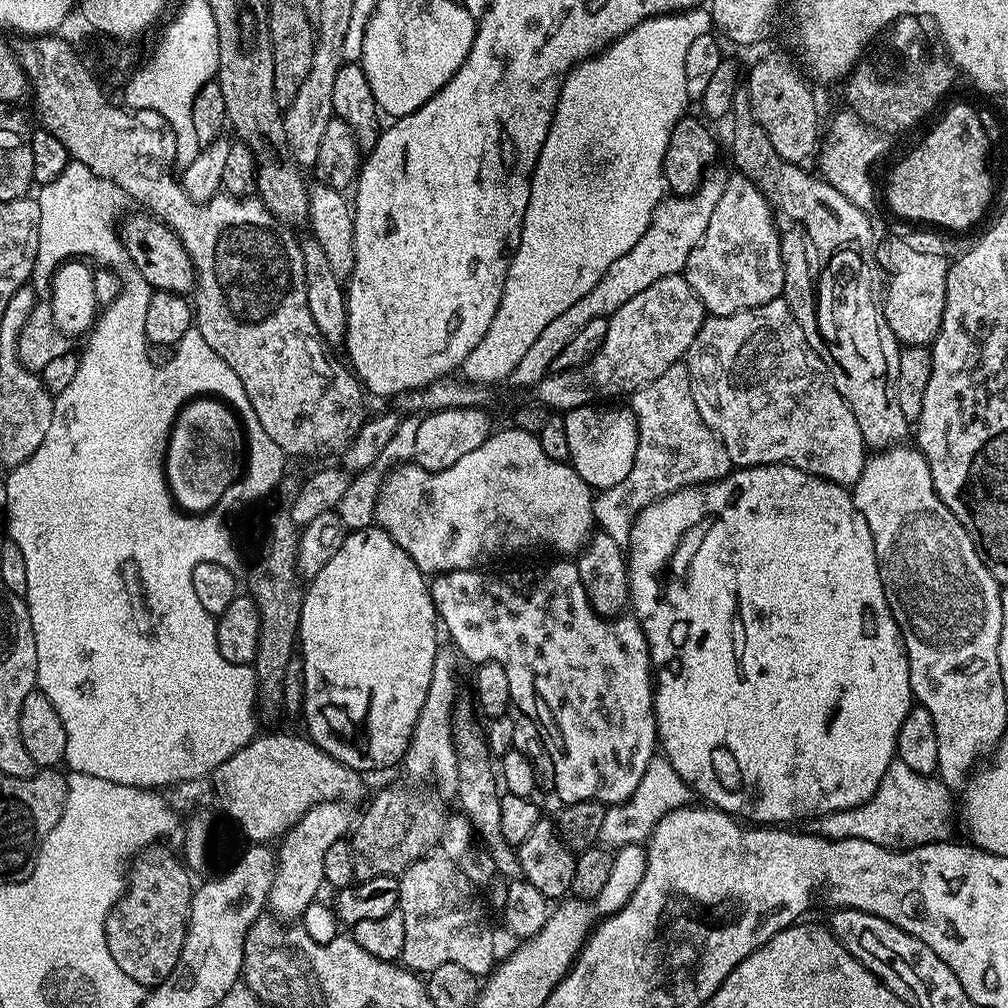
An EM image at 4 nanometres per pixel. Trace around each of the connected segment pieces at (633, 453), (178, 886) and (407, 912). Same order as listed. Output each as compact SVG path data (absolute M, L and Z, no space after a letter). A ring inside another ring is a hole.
M616 406L578 407L565 413L569 463L584 482L595 491L616 486L630 474L637 456L637 420L631 409Z
M156 850L145 851L131 865L130 875L126 880L126 891L112 907L112 913L106 921L106 942L110 946L110 954L114 954L114 962L118 962L118 966L122 966L122 971L130 978L134 978L134 982L145 986L160 984L174 970L182 954L184 935L188 929L188 911L192 909L194 891L191 876L193 873L179 855L176 857L168 852L152 851Z
M436 850L411 864L398 878L398 910L406 926L400 960L403 967L417 974L427 974L446 962L455 962L477 978L484 978L497 963L496 936L488 921L489 909L483 899L480 901L471 878L460 867L443 851Z

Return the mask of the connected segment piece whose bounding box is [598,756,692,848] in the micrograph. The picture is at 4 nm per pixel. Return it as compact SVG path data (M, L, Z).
M655 756L647 766L646 773L642 774L631 798L623 804L607 807L599 832L599 843L606 848L645 843L661 817L674 809L685 807L691 801L689 798L692 798L691 788L678 778L677 771L670 766L667 757Z

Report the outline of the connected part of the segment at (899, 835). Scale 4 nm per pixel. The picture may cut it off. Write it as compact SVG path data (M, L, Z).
M897 758L880 779L878 790L867 802L859 804L857 808L819 817L818 832L828 840L862 838L893 850L943 844L953 839L952 819L958 816L957 805L956 808L952 805L952 796L953 789L947 788L939 778L918 774Z

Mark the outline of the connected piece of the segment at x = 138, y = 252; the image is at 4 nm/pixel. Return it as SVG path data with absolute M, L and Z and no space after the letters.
M151 214L132 216L119 225L120 239L128 251L131 267L146 278L146 282L157 292L178 292L188 294L196 287L196 271L188 256L186 246L172 233L172 229Z

